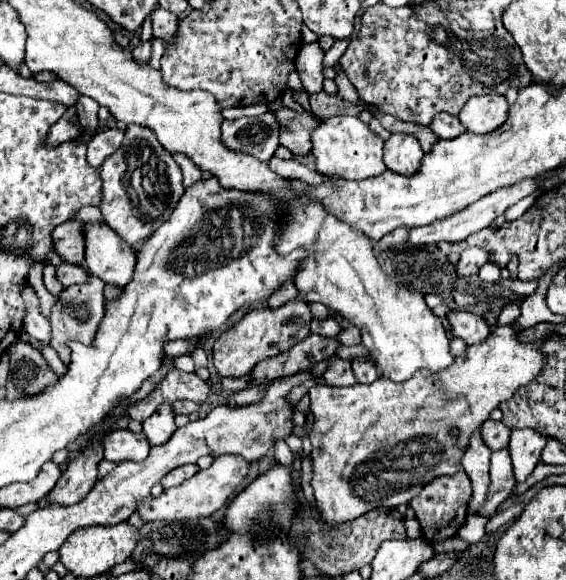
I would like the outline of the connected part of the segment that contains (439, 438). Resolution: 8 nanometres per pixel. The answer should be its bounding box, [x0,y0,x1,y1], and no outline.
[307,324,545,526]

